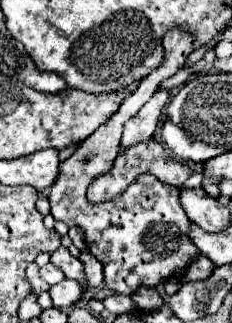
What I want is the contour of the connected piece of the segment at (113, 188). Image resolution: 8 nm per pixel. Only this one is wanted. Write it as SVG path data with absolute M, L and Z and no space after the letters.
M150 138L148 142L136 144L132 148L124 148L116 157L111 170L105 174L97 176L87 189L87 198L90 202L103 202L104 200L112 200L116 198L120 192L124 192L128 188L128 184L138 176L138 174L152 174L156 176L160 182L170 184L170 186L180 186L190 174L192 170L182 164L182 162L170 162L170 154L164 152L164 146L160 146L154 138Z

